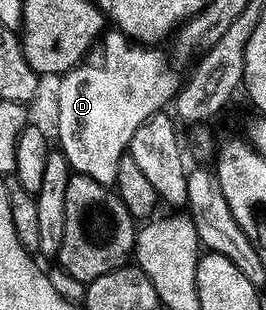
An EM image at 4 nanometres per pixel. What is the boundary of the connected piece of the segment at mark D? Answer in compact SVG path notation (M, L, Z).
M109 30L102 35L99 46L90 48L88 56L70 72L60 77L57 88L57 140L59 151L65 155L70 169L78 176L95 178L95 182L117 183L119 162L128 153L135 130L159 111L168 109L181 91L183 76L172 68L170 57L153 46L138 44L120 30Z

